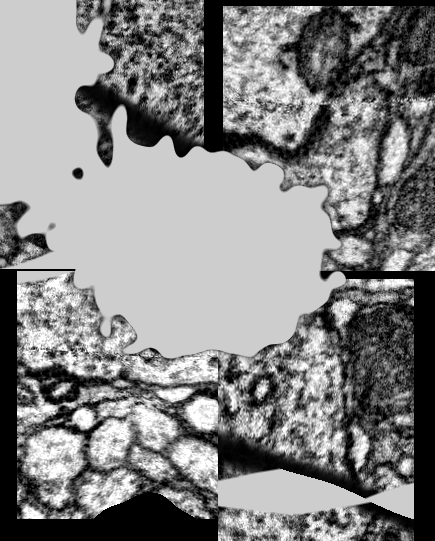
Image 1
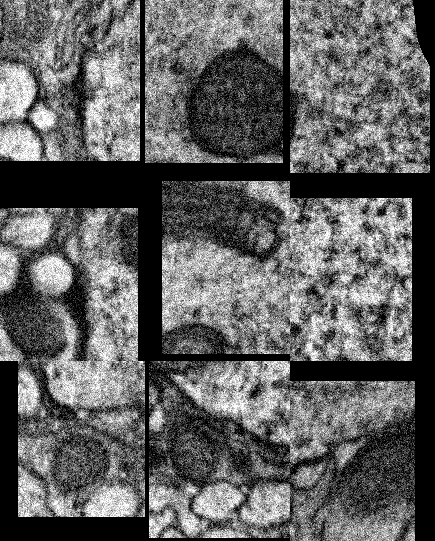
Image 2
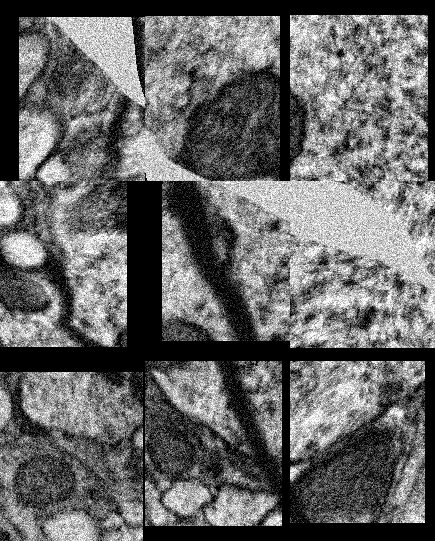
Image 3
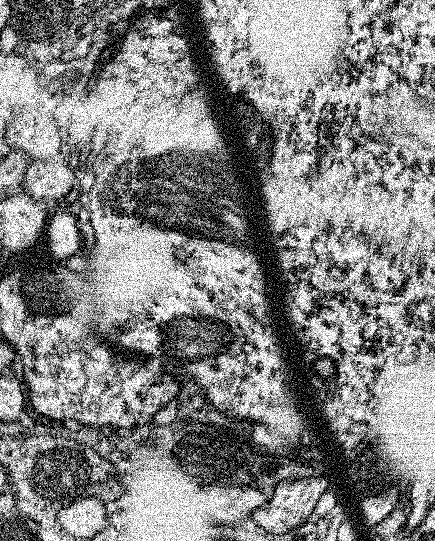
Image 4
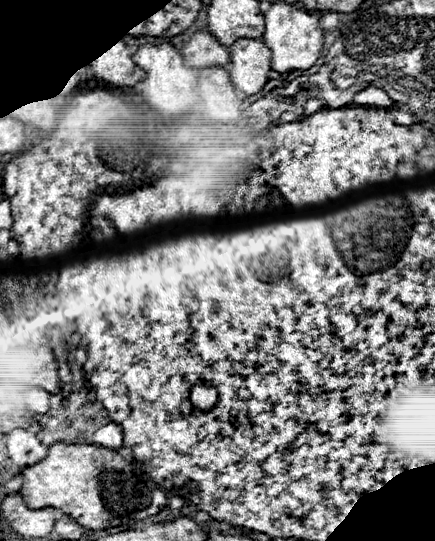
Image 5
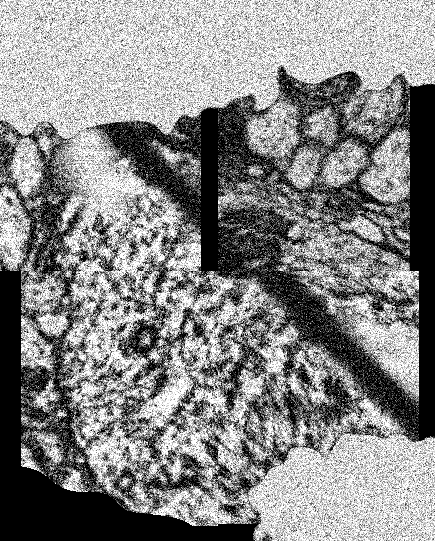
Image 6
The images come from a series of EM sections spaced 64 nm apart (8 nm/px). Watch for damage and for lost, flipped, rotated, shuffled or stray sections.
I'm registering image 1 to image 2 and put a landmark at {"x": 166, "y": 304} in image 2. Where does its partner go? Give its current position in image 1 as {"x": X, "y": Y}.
{"x": 267, "y": 83}

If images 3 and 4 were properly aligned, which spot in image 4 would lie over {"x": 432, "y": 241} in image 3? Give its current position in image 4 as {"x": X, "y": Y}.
{"x": 426, "y": 288}

